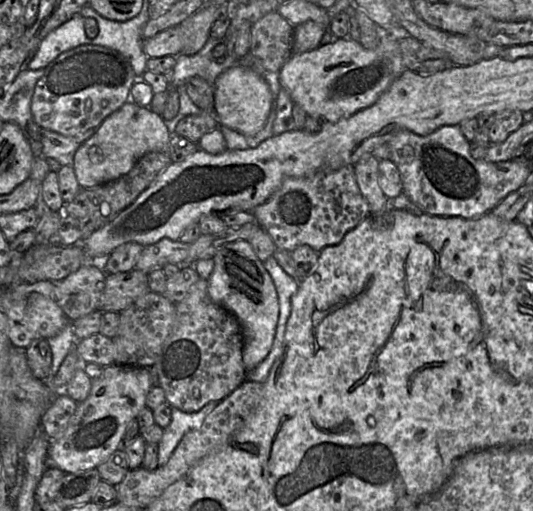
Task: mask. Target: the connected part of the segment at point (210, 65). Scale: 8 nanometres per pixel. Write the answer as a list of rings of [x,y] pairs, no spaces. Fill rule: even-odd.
[[[208,38],[203,48],[194,55],[180,53],[173,67],[173,79],[170,85],[184,87],[189,78],[200,76],[214,87],[216,78],[228,68],[238,65],[238,59],[226,54],[223,63],[217,64],[212,58],[212,49],[225,42],[224,39]]]

